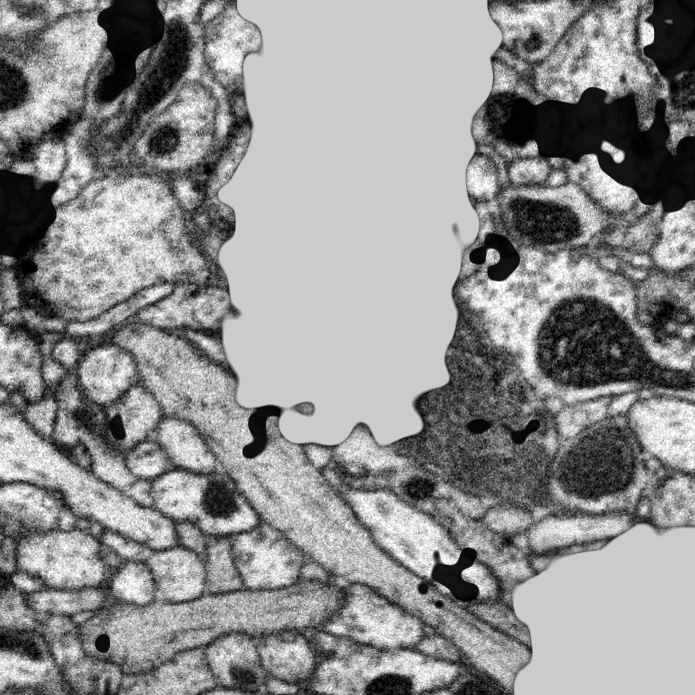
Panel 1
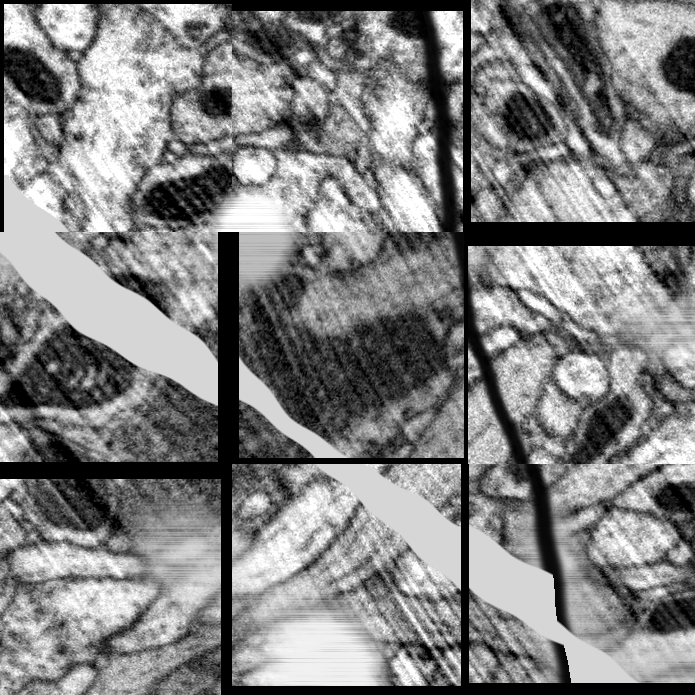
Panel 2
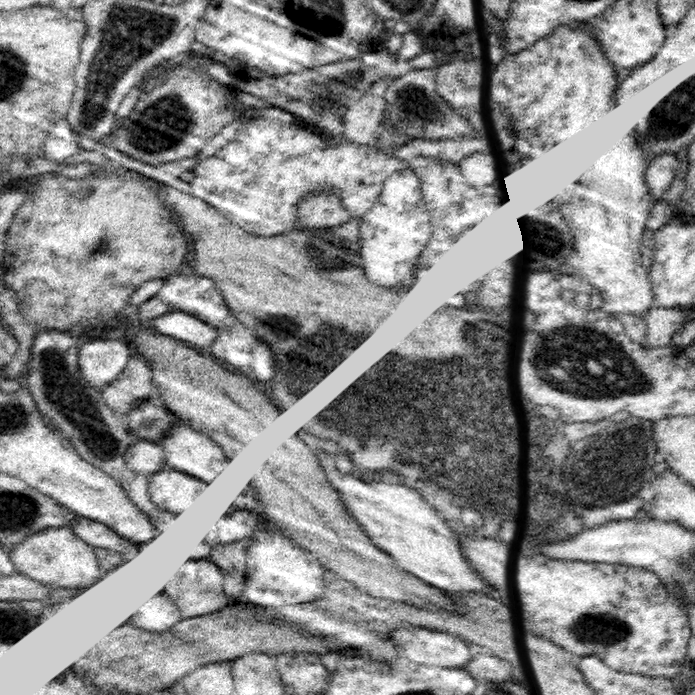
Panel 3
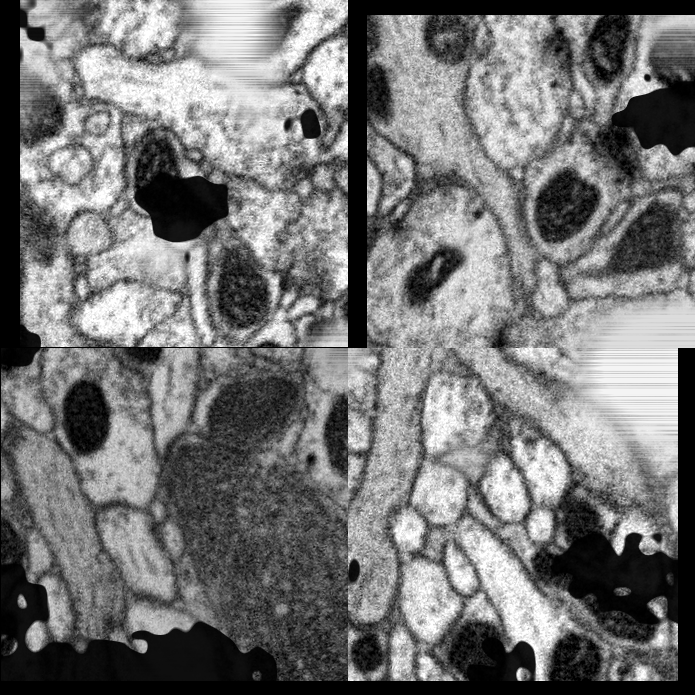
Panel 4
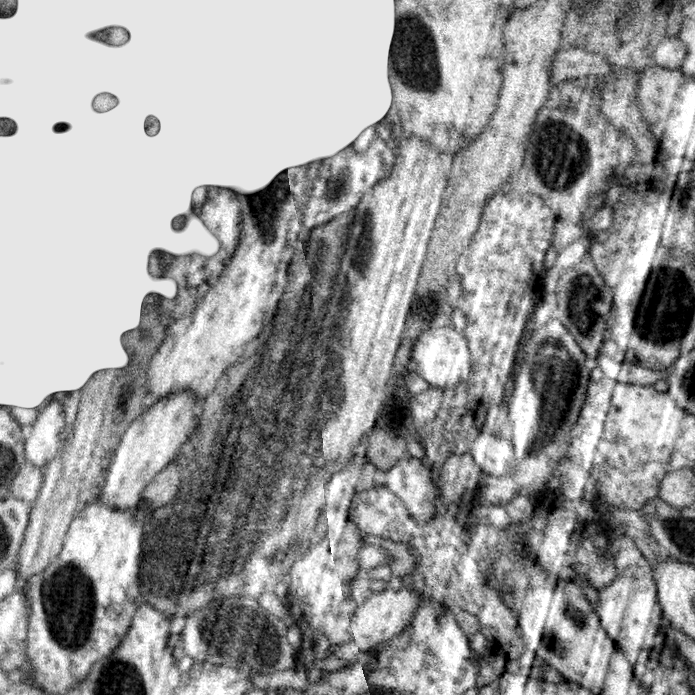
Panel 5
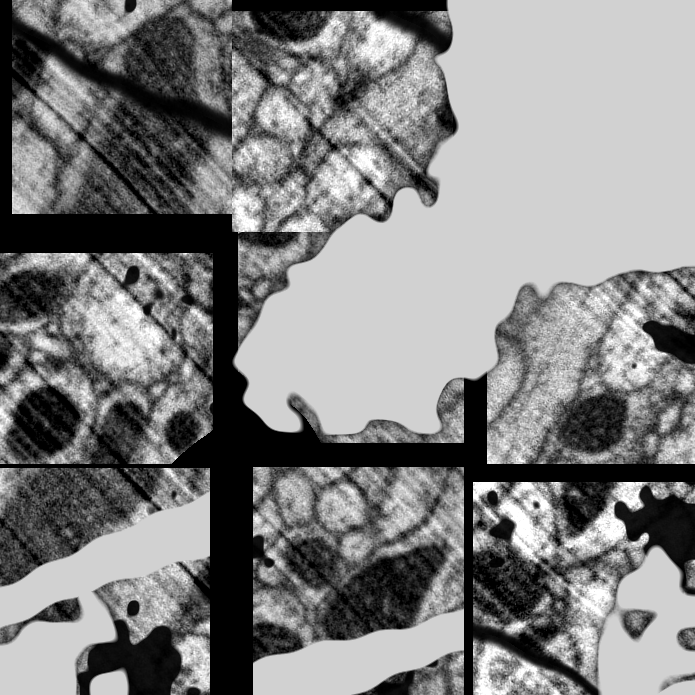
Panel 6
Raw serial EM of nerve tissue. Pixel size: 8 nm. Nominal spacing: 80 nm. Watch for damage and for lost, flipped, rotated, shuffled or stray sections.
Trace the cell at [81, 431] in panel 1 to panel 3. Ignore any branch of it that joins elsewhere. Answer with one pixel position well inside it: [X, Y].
[98, 434]

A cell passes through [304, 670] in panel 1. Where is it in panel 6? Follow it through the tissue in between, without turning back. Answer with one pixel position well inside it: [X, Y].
[317, 84]

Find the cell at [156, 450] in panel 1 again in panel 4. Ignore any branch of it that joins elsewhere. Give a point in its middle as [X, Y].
[541, 522]

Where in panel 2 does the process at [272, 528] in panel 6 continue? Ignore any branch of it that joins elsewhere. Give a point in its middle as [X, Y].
[582, 520]

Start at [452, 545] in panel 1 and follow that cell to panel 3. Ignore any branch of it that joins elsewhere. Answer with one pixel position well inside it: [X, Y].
[399, 520]

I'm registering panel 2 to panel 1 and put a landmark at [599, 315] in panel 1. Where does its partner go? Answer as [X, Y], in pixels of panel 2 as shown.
[65, 337]

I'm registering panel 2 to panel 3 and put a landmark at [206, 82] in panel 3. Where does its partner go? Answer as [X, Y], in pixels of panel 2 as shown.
[484, 76]

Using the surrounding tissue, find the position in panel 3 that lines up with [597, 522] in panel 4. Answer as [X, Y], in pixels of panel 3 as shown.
[152, 408]

